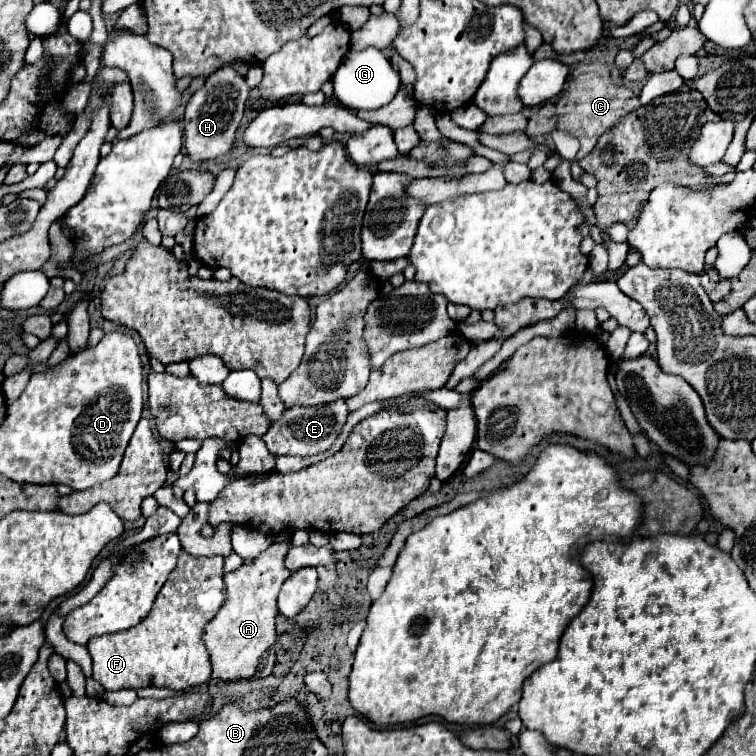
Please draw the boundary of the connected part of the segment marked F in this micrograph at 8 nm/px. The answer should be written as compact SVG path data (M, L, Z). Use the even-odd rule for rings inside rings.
M180 553L178 565L160 589L150 615L134 629L114 635L94 637L88 651L94 661L94 675L106 691L166 687L184 691L198 687L210 679L210 655L202 643L202 629L214 619L226 601L224 559L222 557L190 557Z

